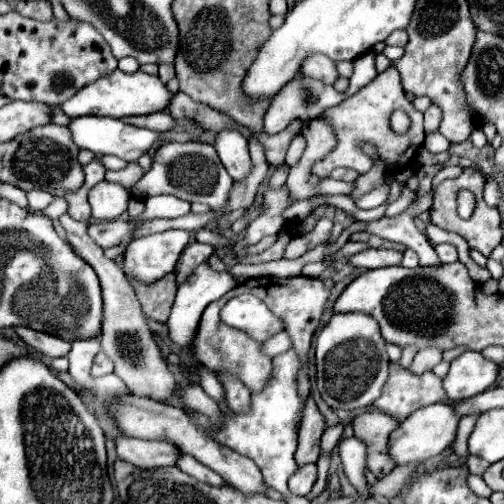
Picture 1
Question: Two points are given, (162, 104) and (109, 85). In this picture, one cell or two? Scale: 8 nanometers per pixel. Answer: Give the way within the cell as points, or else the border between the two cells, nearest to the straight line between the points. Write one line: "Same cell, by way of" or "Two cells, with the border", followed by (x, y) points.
Same cell, by way of (132, 95)

